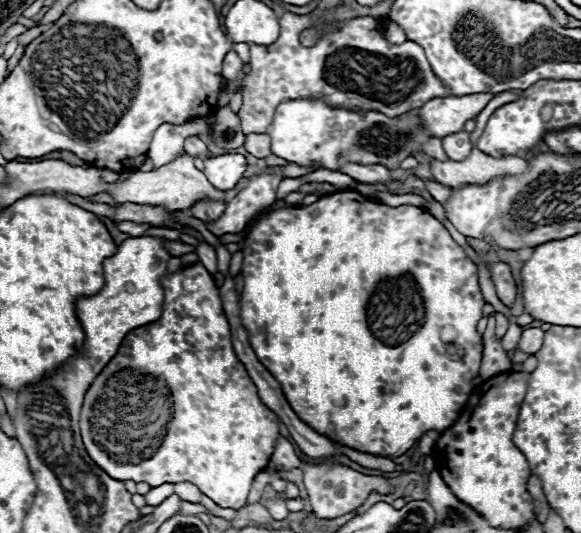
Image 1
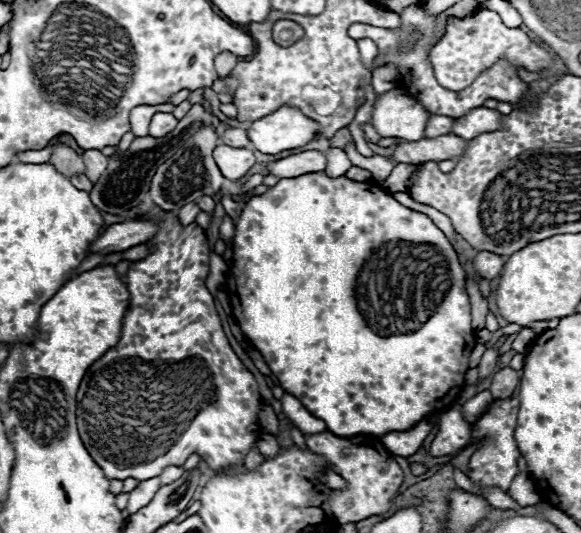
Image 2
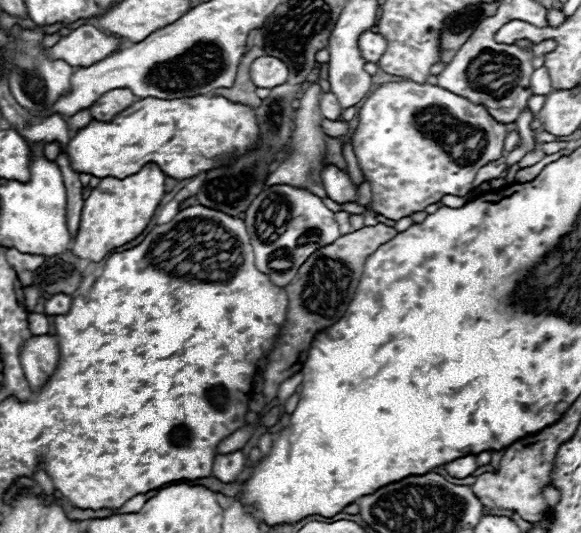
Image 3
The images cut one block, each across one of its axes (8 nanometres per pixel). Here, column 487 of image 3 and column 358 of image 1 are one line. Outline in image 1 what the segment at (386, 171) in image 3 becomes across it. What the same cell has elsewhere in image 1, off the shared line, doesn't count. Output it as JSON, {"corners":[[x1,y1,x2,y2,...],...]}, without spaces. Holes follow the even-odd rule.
{"corners":[[300,98,300,100,288,100,282,102,276,108,274,114,274,122,270,126,268,136,272,138,272,152,292,164,298,166,306,166,306,168,326,168,332,172,340,172,342,166,346,166,348,162,354,164,382,164,386,168,398,168,402,160,416,156,416,154,424,154,422,144,426,144,430,138,434,138,432,134,426,132,426,128,422,126,420,116,416,114,416,110,400,114,400,116,386,116,382,112,362,112,362,110,346,110,346,108,332,108,322,100,312,100,312,98]]}

